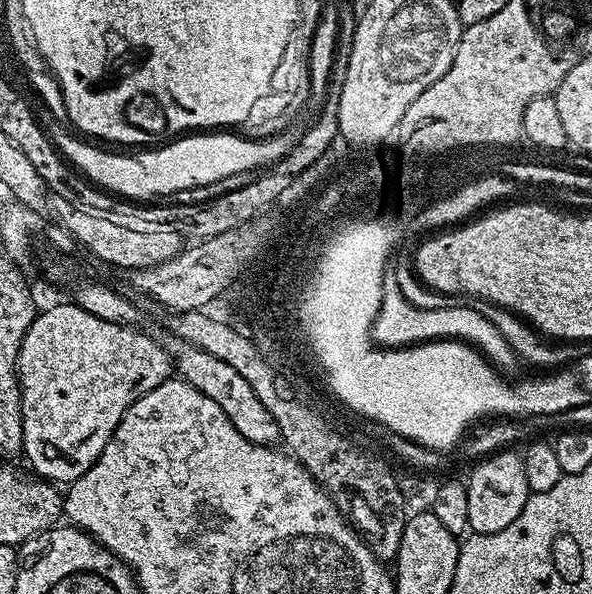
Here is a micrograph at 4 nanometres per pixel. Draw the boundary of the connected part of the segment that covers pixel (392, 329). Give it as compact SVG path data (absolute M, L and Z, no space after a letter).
M385 279L380 313L376 316L376 323L371 329L371 335L377 345L391 346L398 350L403 350L405 346L408 350L420 350L436 342L434 338L446 338L450 344L474 352L500 384L514 388L514 370L526 370L528 364L526 356L520 354L520 350L510 342L510 338L502 330L494 328L492 320L484 312L476 310L476 306L472 306L470 302L462 300L440 304L434 310L428 308L414 310L410 306L410 298L400 294L400 290L402 288L398 284L394 286Z

